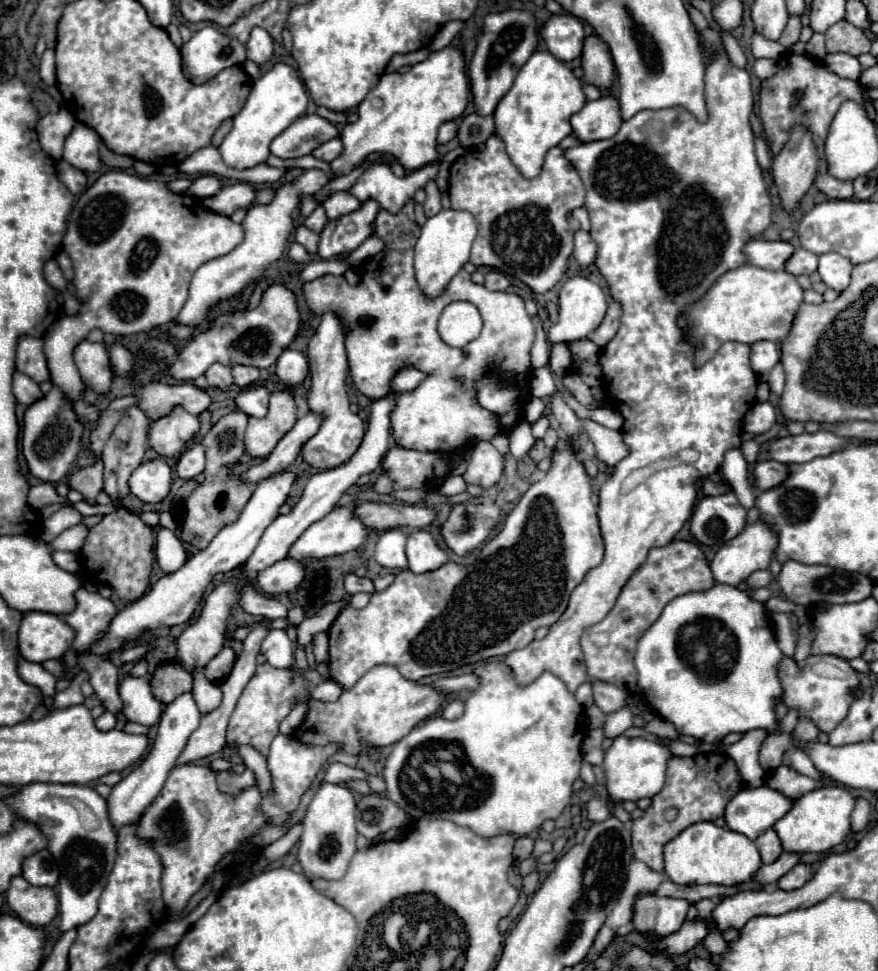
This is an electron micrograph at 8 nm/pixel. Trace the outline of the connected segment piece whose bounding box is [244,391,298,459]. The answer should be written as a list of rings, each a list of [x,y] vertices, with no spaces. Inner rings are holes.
[[[278,391],[270,395],[268,415],[262,419],[250,419],[246,429],[246,451],[252,457],[266,459],[276,443],[294,427],[298,421],[298,409],[288,391]]]

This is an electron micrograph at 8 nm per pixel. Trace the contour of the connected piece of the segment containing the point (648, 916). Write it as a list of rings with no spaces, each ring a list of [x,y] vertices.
[[[652,893],[640,895],[634,903],[634,927],[640,933],[654,933],[658,937],[678,931],[686,919],[690,903],[686,899],[654,897]]]

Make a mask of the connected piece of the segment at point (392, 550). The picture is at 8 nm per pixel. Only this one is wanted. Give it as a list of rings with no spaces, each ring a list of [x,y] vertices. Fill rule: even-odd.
[[[398,527],[384,531],[376,543],[374,559],[388,569],[406,569],[408,567],[408,559],[404,551],[406,541],[408,541],[408,533]]]

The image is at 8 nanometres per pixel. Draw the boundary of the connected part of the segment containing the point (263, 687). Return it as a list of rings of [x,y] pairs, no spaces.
[[[268,663],[258,665],[254,677],[244,687],[238,705],[230,717],[226,743],[232,749],[238,749],[240,745],[252,745],[258,753],[268,757],[270,743],[278,735],[278,723],[298,705],[308,701],[308,679],[302,675],[302,671],[292,669],[272,669]]]

